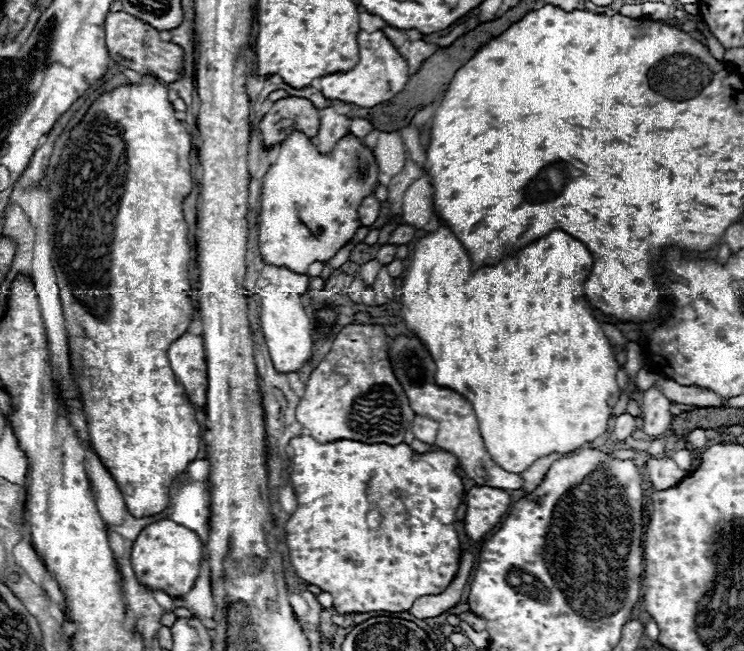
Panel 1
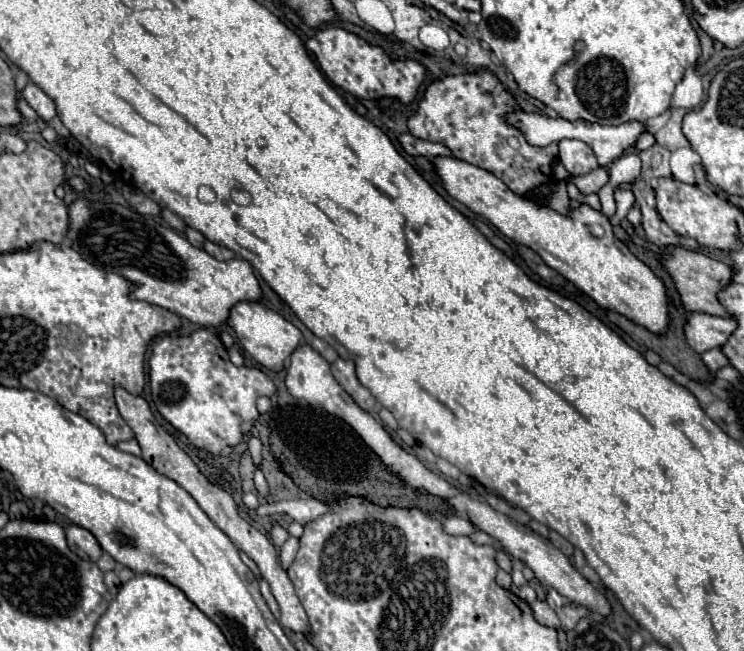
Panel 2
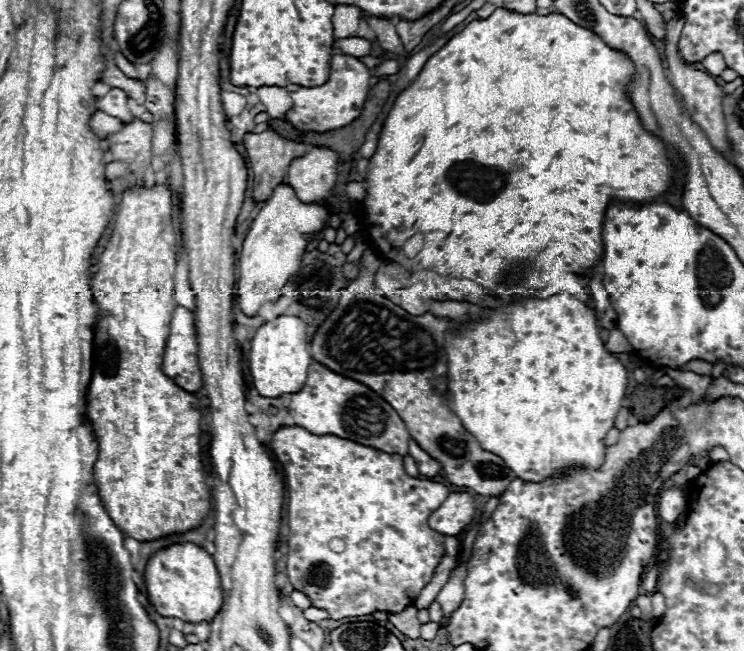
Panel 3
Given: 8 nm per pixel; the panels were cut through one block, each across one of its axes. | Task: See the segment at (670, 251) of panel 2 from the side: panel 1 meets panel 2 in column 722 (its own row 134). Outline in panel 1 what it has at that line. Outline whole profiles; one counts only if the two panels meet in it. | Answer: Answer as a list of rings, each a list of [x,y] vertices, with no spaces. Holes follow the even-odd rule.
[[[288,96],[274,102],[270,112],[260,120],[260,132],[264,136],[266,148],[280,144],[294,130],[300,130],[306,136],[314,138],[318,134],[318,128],[318,108],[310,100],[296,96]]]

